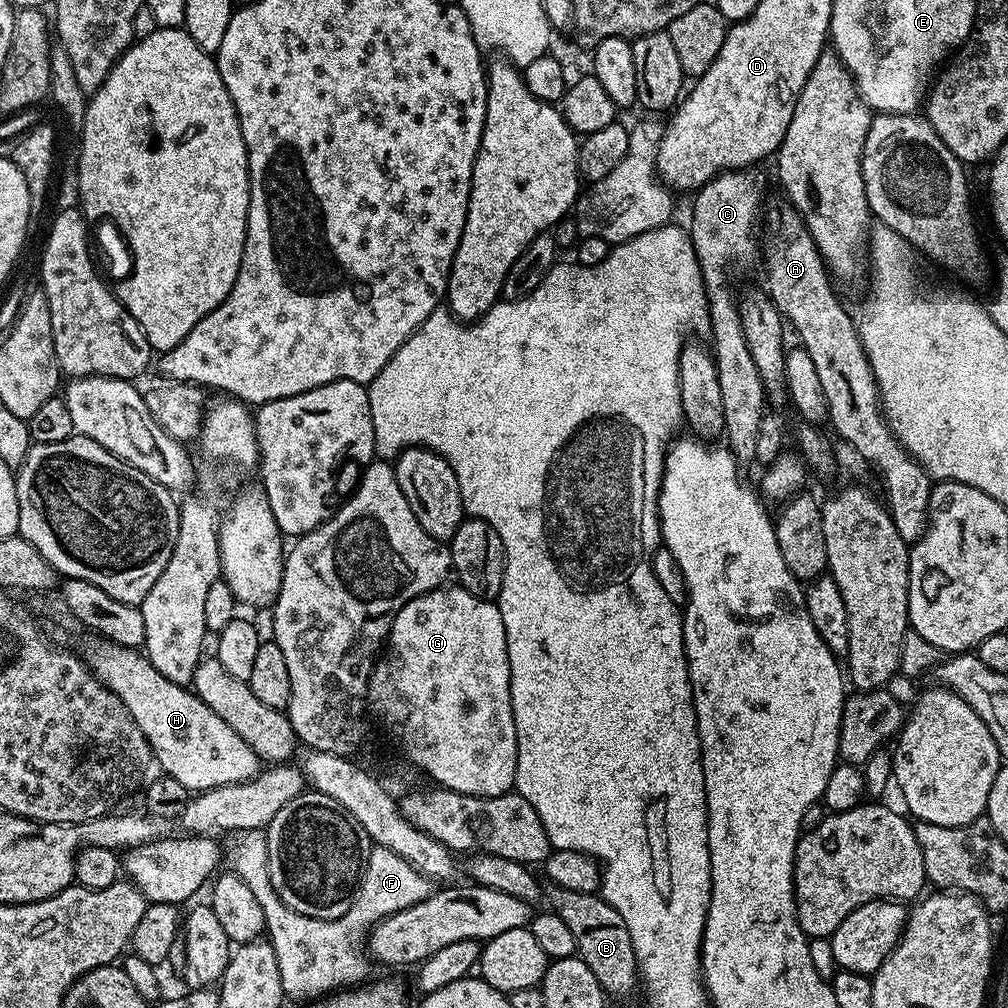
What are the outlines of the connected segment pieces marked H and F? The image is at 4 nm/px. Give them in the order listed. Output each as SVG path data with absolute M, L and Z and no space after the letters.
M107 642L100 644L86 656L86 663L93 674L123 702L126 710L130 710L138 730L142 730L142 734L148 739L155 763L157 765L160 763L159 771L163 775L172 776L178 782L182 782L182 786L186 786L189 793L197 794L208 792L212 788L226 787L227 784L246 783L261 773L262 761L254 750L210 706L206 706L194 691L185 685L170 682L170 678L162 678L162 674L154 670L147 656L137 649L123 648Z
M260 830L238 832L233 840L236 841L232 849L226 852L227 859L228 856L232 859L231 871L242 878L246 886L250 886L254 898L258 898L258 906L262 906L266 939L272 945L274 958L278 958L278 974L282 974L282 990L288 998L319 997L367 981L370 957L366 945L372 927L387 916L422 902L434 891L433 881L406 862L405 858L399 857L393 850L376 846L372 849L360 887L346 914L337 920L312 920L306 914L287 908L274 890L268 869L267 835Z

